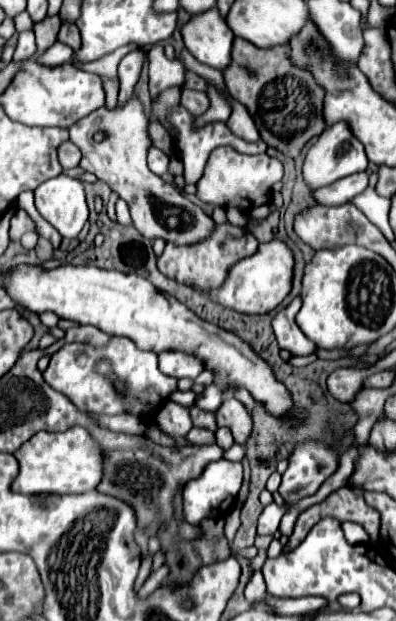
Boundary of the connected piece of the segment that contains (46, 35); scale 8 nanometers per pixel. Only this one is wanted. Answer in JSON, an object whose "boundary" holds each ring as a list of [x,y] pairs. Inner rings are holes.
{"boundary":[[[49,16],[43,22],[35,24],[35,36],[37,36],[37,52],[31,56],[31,62],[37,62],[41,56],[41,48],[51,48],[51,44],[57,42],[57,34],[61,28],[59,16]]]}

